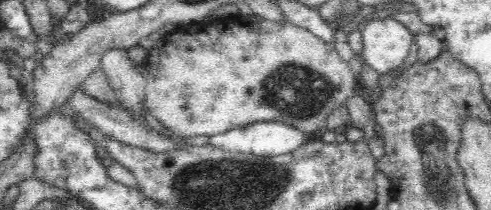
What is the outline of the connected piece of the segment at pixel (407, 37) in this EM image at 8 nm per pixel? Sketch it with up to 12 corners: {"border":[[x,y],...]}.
{"border":[[388,16],[367,23],[362,56],[379,75],[401,68],[414,37]]}

